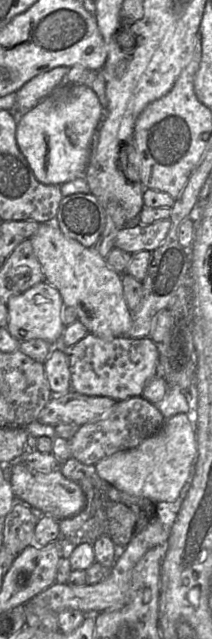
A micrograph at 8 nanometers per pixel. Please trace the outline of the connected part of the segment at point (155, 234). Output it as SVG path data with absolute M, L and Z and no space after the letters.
M161 219L148 225L125 226L118 232L114 247L130 254L142 250L152 252L163 242L169 227L169 219Z

